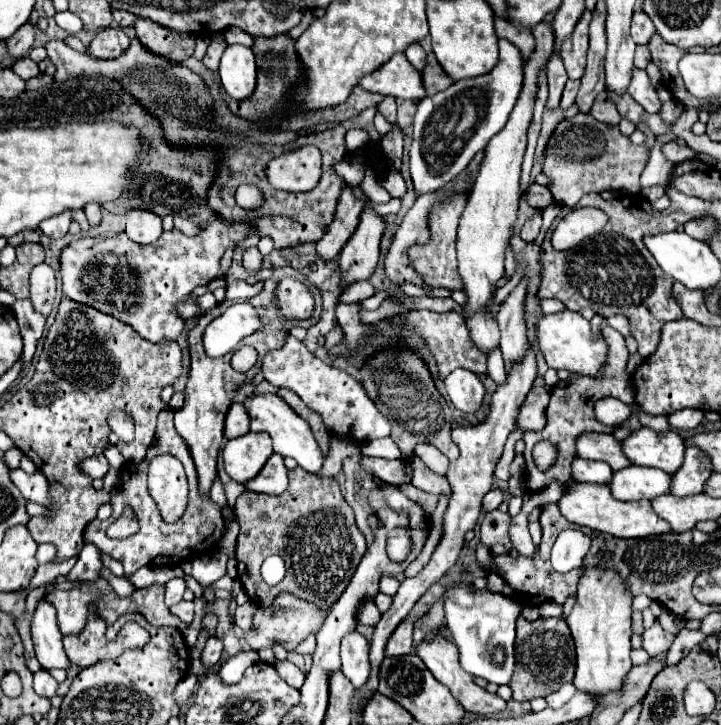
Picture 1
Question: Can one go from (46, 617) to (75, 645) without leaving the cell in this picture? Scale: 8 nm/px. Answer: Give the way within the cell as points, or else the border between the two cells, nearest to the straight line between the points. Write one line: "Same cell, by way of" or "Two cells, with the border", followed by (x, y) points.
Two cells, with the border (64, 635), (64, 638), (62, 639), (64, 651), (65, 654), (68, 656), (68, 659), (72, 663)

